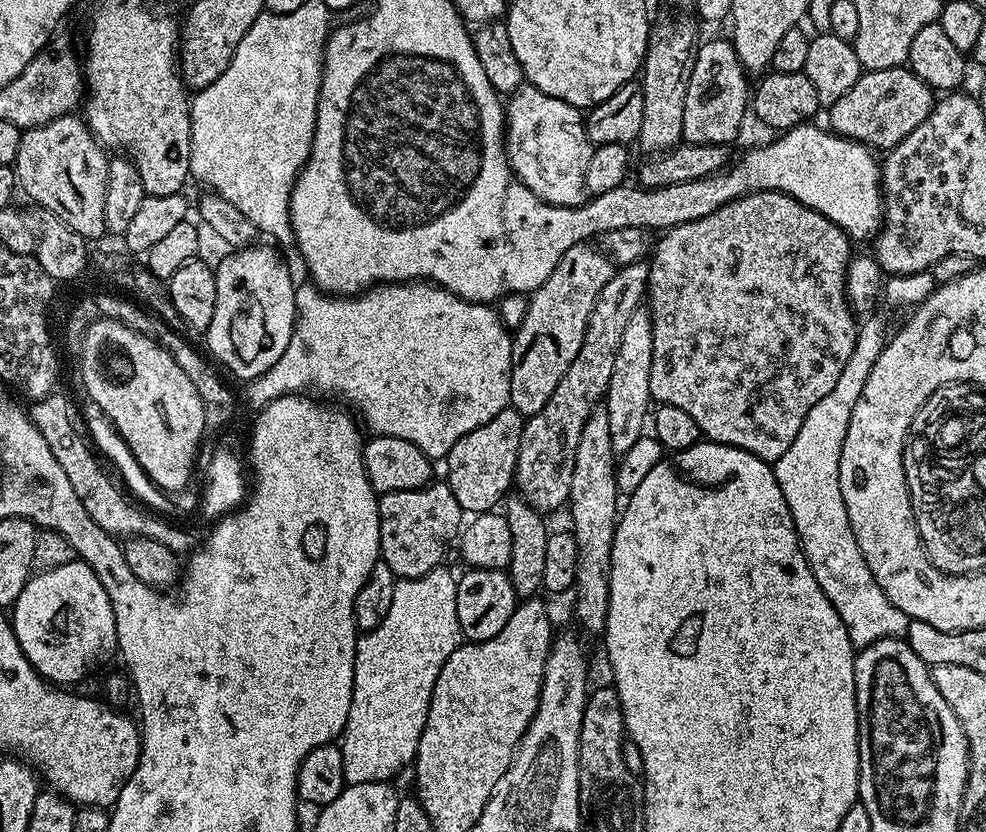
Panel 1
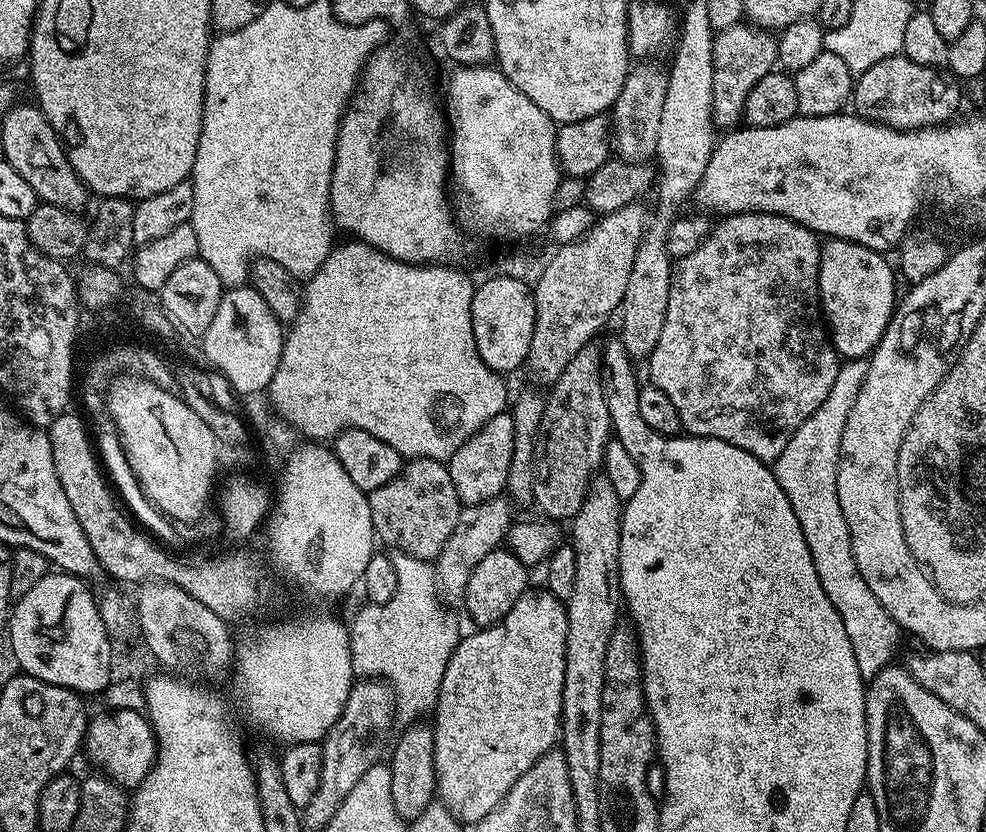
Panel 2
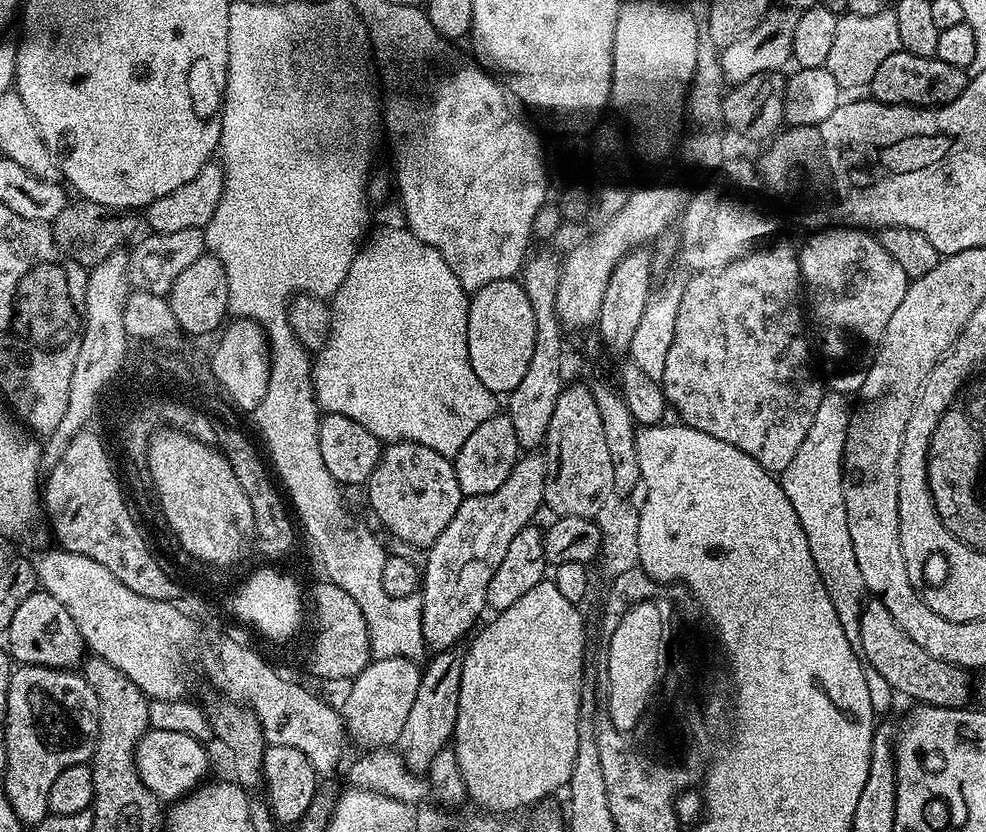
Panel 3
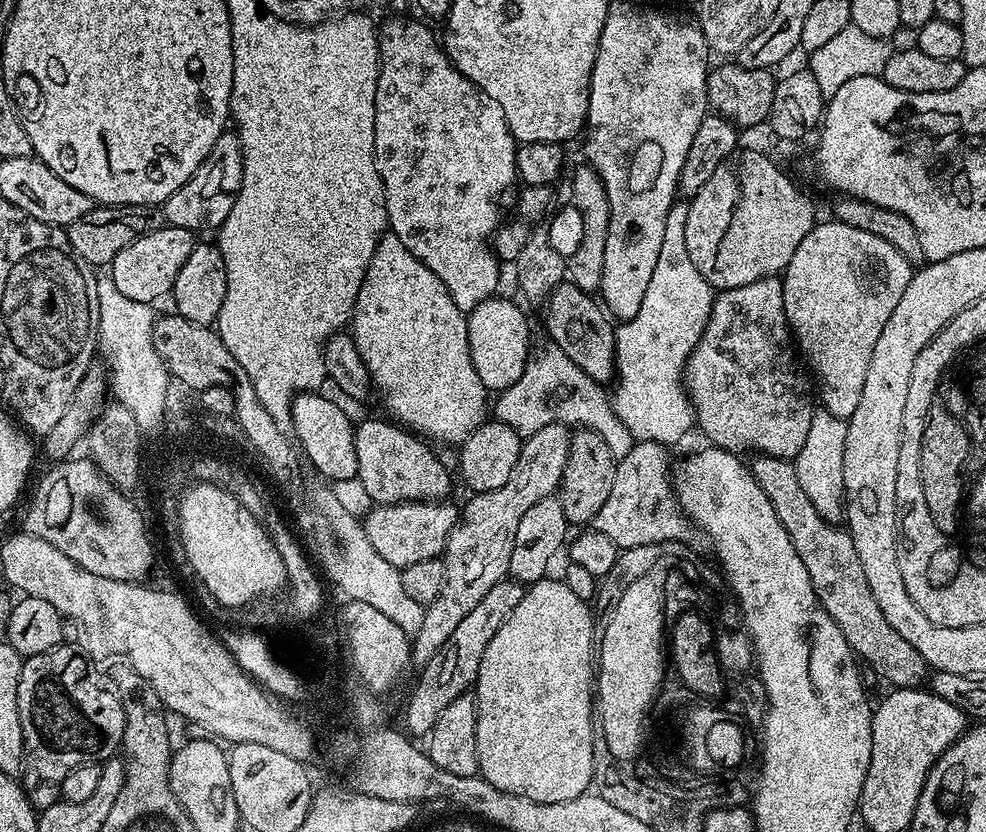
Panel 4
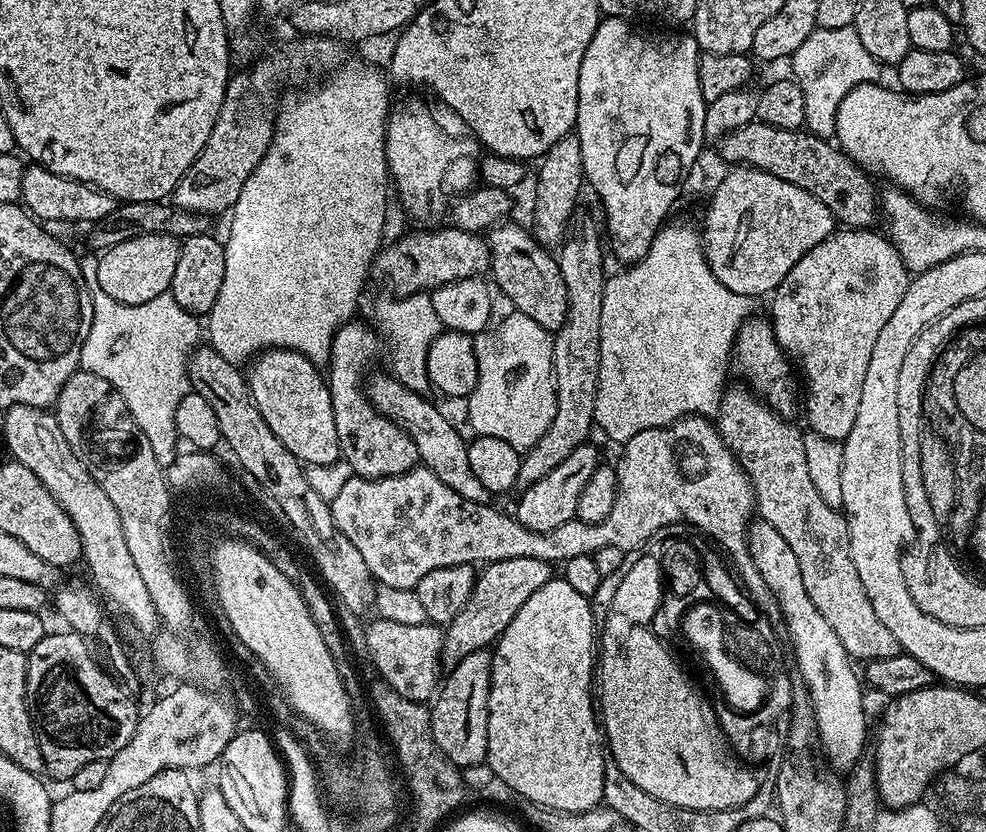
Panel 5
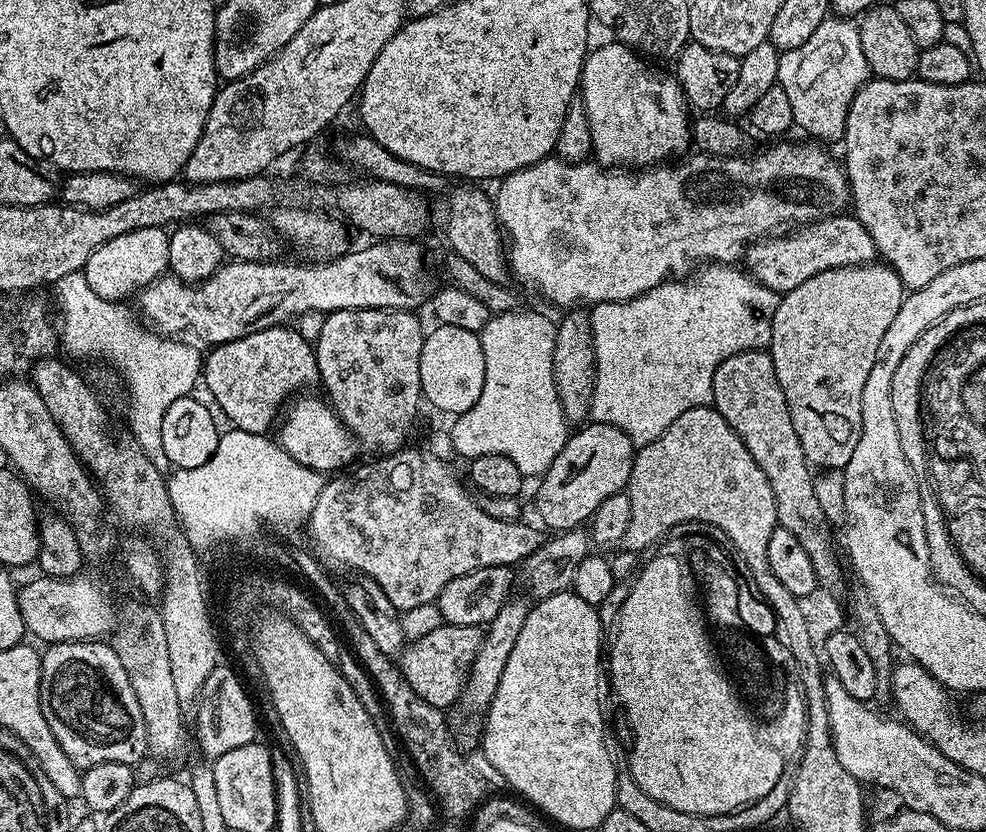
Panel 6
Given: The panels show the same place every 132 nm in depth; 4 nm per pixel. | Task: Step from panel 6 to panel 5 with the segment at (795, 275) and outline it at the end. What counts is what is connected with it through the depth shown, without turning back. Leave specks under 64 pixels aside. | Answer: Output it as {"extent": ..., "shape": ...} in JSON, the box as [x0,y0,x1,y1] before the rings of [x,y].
{"extent":[702,166,837,297],"shape":[[[736,166],[721,178],[720,185],[708,200],[702,227],[702,247],[710,270],[714,270],[714,278],[718,278],[726,290],[734,290],[734,294],[739,296],[767,297],[775,292],[782,278],[786,278],[786,274],[790,274],[790,270],[794,270],[794,266],[798,266],[798,262],[802,262],[802,258],[814,250],[814,246],[822,243],[837,228],[837,220],[830,210],[826,210],[823,202],[814,198],[814,194],[766,170]]]}

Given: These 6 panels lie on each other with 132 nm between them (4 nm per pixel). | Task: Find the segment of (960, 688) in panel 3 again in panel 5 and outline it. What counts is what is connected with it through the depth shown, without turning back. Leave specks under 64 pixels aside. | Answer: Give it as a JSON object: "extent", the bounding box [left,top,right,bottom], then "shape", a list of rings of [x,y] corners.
{"extent":[714,387,901,662],"shape":[[[729,387],[725,391],[714,423],[726,446],[736,455],[736,461],[750,478],[756,495],[756,512],[759,519],[770,522],[770,526],[774,526],[774,530],[778,530],[778,534],[782,534],[782,539],[790,545],[794,558],[798,558],[802,583],[806,586],[810,602],[814,602],[818,614],[822,614],[822,618],[830,622],[830,630],[838,634],[838,642],[842,642],[846,654],[851,656],[853,661],[867,662],[901,655],[894,634],[890,634],[890,630],[886,630],[886,625],[878,619],[878,614],[874,614],[874,606],[866,595],[866,589],[862,587],[862,578],[858,578],[854,558],[850,558],[850,534],[843,511],[825,502],[822,494],[818,494],[814,481],[810,479],[810,469],[806,466],[805,433],[799,432],[791,424],[791,419],[781,416],[769,404],[764,403],[751,387],[740,387],[744,388]]]}

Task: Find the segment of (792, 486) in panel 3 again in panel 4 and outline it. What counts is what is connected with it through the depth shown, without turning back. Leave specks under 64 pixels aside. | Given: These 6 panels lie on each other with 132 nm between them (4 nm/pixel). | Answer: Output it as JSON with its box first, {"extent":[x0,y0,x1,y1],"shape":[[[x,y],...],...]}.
{"extent":[796,410,848,524],"shape":[[[823,410],[813,411],[810,418],[810,430],[806,434],[806,443],[798,450],[796,473],[806,498],[814,504],[814,510],[822,514],[832,524],[840,524],[846,516],[844,503],[844,479],[842,478],[842,454],[846,454],[846,430],[848,422]]]}

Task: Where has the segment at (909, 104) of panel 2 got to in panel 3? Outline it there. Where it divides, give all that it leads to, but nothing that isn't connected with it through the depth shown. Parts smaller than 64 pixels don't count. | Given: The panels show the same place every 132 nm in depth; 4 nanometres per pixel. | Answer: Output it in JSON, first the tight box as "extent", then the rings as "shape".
{"extent":[870,50,970,108],"shape":[[[903,50],[890,54],[882,66],[874,70],[870,85],[871,99],[883,104],[912,104],[915,108],[939,108],[941,104],[954,102],[968,85],[970,76],[965,69],[949,66],[935,56],[919,56]]]}

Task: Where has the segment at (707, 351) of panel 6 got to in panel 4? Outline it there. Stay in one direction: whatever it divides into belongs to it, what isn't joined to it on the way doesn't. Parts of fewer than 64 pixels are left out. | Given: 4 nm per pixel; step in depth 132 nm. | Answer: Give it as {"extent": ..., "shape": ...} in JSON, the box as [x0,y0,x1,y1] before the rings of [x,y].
{"extent":[610,202,714,446],"shape":[[[676,202],[666,214],[662,251],[658,253],[650,286],[646,286],[642,306],[634,318],[623,321],[615,329],[616,393],[613,391],[610,399],[618,418],[622,418],[622,426],[630,430],[636,442],[649,440],[673,446],[694,428],[692,402],[684,389],[684,367],[706,330],[714,289],[698,274],[698,266],[690,262],[686,250],[687,213],[688,204]]]}

